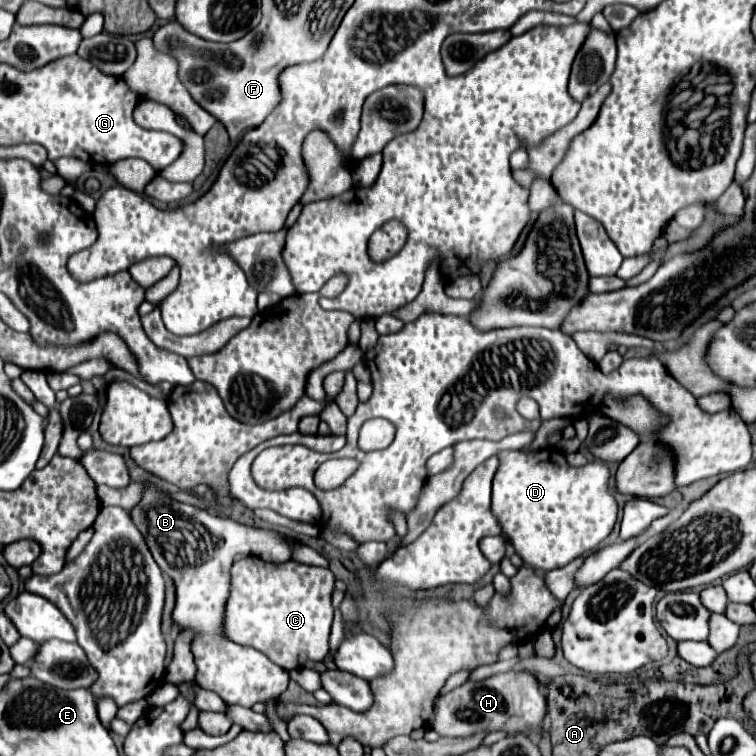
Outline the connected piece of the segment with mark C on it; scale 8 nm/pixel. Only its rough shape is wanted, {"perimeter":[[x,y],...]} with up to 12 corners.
{"perimeter":[[244,556],[224,636],[284,670],[322,662],[334,574]]}

